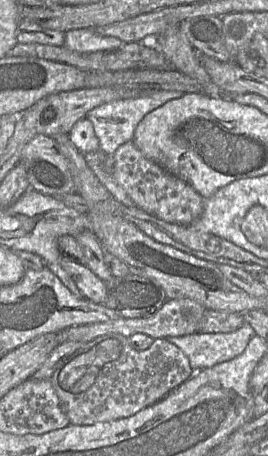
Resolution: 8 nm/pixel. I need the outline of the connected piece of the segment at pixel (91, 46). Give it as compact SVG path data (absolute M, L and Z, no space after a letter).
M96 28L74 29L65 32L64 46L79 53L113 51L122 45L123 42L118 38L103 36Z

